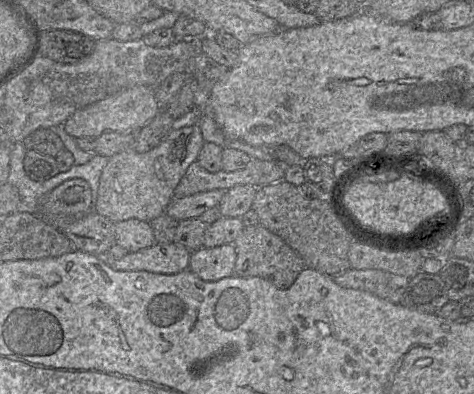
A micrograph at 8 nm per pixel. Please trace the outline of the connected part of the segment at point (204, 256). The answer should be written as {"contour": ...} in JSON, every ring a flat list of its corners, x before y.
{"contour":[[233,244,202,247,191,253,188,269,203,281,217,281,234,274,236,258]]}

